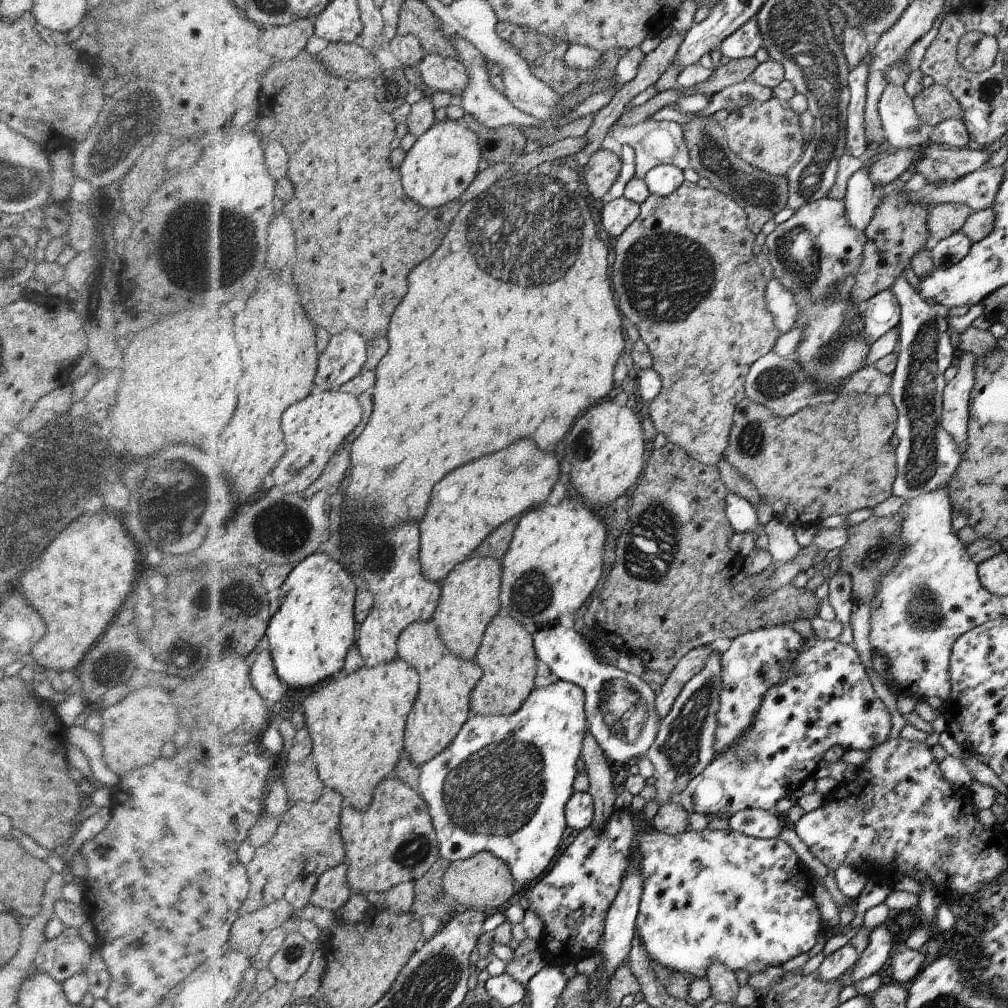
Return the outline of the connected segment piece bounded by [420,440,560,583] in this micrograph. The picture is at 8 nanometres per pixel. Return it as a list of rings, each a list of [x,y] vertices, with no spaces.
[[[522,440],[450,474],[450,478],[434,490],[434,506],[430,506],[430,514],[420,524],[425,575],[434,582],[444,583],[500,524],[546,503],[550,490],[558,482],[559,464],[556,454],[540,452],[532,440]]]

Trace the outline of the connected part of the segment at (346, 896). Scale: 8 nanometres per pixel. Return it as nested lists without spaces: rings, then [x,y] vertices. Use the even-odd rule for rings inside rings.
[[[347,862],[324,873],[311,904],[337,913],[352,898],[354,890],[349,881],[349,866]]]

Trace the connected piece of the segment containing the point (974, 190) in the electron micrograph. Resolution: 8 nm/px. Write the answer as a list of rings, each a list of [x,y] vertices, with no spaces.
[[[980,167],[977,171],[966,175],[965,177],[959,178],[956,182],[941,187],[935,185],[926,185],[925,188],[918,191],[905,190],[902,193],[908,193],[910,202],[924,201],[928,203],[958,203],[967,204],[973,211],[983,211],[984,209],[990,209],[993,205],[994,197],[997,195],[998,189],[1001,188],[1001,182],[1004,181],[1005,170],[1004,167]]]

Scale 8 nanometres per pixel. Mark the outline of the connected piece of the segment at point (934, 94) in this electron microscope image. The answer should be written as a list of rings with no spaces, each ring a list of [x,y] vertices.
[[[934,83],[922,91],[913,100],[924,124],[931,128],[946,119],[962,119],[964,110],[957,98],[945,87]]]

